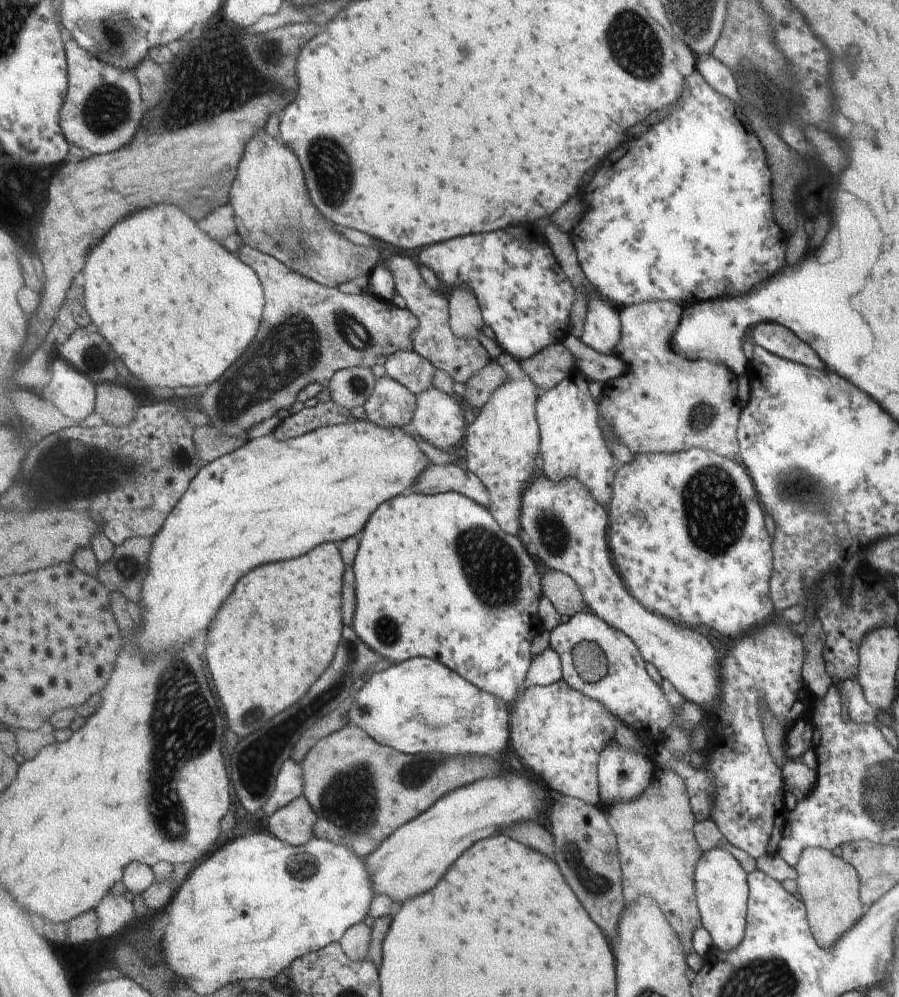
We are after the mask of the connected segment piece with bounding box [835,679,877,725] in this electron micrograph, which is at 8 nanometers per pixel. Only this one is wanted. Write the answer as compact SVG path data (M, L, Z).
M846 679L835 683L839 698L841 698L841 708L847 712L847 716L855 723L871 723L876 720L876 713L862 696L861 688L857 682Z

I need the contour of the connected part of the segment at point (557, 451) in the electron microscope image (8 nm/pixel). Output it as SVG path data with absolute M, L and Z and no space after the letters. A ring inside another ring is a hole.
M574 367L564 382L540 396L537 404L537 419L540 424L540 453L544 465L542 470L552 482L561 482L563 478L569 478L569 476L579 478L591 490L593 498L597 498L597 502L607 508L613 500L613 482L620 462L609 450L605 436L601 432L599 406L598 402L591 398L589 383L590 381L581 374L581 370Z

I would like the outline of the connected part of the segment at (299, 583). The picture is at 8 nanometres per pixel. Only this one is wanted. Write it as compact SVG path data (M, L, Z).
M324 543L306 556L267 564L249 572L235 586L229 606L221 610L221 618L217 618L217 626L213 626L207 640L207 662L225 704L225 712L229 710L231 728L239 737L251 736L271 718L300 702L332 666L343 640L345 624L341 614L345 562L339 549L337 543Z

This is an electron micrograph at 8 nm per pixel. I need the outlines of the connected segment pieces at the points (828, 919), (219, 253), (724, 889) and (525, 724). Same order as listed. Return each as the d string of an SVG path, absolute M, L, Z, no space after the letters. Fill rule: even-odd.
M806 847L800 853L793 870L797 876L795 896L805 908L805 920L813 941L819 948L829 950L837 942L837 938L847 932L863 914L864 907L858 900L858 876L853 866L837 858L829 850L818 847Z
M174 205L153 206L149 210L133 214L125 222L121 222L121 226L117 226L117 230L113 230L113 234L105 236L101 246L97 246L97 250L93 250L89 254L89 260L85 264L84 280L85 306L91 316L94 328L111 342L113 350L125 360L125 365L129 366L130 373L148 388L157 386L171 389L179 386L193 388L193 386L201 386L201 384L207 386L219 380L243 356L243 352L255 340L267 302L264 284L261 283L257 272L245 264L237 253L229 252L220 241L214 240L201 230L197 226L197 222L187 212Z
M713 848L701 854L701 866L697 866L697 902L701 902L702 928L709 934L712 945L721 952L729 952L740 945L744 938L744 918L747 916L748 882L747 872L741 870L737 860L723 848Z
M564 679L549 686L529 686L523 696L510 707L511 745L524 766L537 773L550 790L557 790L567 796L579 798L587 804L601 805L598 765L601 752L615 739L615 718L609 708L585 696L583 692L570 686Z

